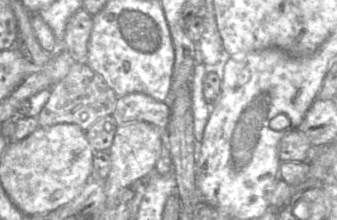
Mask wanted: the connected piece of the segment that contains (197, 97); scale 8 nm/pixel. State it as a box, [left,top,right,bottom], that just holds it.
[190,61,214,141]

